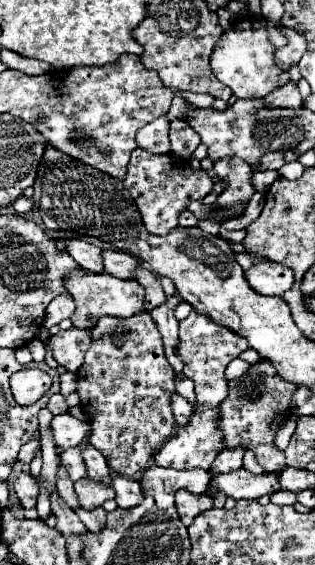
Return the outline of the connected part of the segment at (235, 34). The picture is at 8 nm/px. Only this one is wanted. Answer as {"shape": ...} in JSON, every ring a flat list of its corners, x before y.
{"shape":[[248,16,244,20,236,20,232,28,224,32,224,36,218,40,212,52,212,72,238,98,262,98,280,86,280,68,274,62,274,50,276,48,270,46,266,32,256,18]]}

